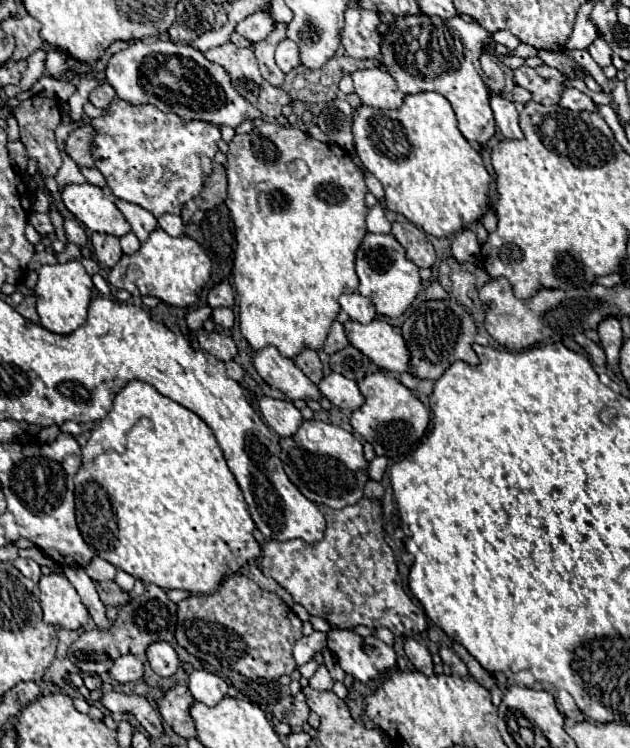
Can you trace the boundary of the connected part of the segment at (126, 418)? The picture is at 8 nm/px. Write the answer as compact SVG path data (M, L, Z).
M130 381L124 389L120 389L120 393L114 399L112 411L102 421L98 421L98 425L92 429L88 443L82 449L82 467L76 473L74 483L76 483L76 511L80 515L78 527L80 527L84 541L94 549L94 553L98 557L106 559L114 567L140 579L144 585L154 583L162 589L184 589L190 593L210 595L220 587L220 583L228 575L238 573L242 567L248 565L248 561L252 561L260 555L260 545L252 535L254 533L254 521L250 519L248 505L244 501L244 495L242 495L234 475L230 473L230 469L224 461L222 449L218 447L218 441L216 441L212 429L196 413L192 413L190 409L178 405L176 401L160 395L152 385L148 385L144 381Z

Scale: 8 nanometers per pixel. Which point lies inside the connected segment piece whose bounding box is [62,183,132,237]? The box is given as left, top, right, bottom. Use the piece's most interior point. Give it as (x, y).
(87, 203)

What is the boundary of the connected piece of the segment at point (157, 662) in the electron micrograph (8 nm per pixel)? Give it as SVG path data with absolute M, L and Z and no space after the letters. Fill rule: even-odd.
M158 641L152 643L146 651L148 655L148 663L154 669L154 673L158 673L160 677L172 677L178 669L180 669L180 659L176 655L176 651L166 643L166 641Z

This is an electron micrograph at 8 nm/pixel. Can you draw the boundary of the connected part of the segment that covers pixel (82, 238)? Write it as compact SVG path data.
M64 217L64 229L66 229L68 241L76 243L78 247L84 247L86 245L86 233L84 233L82 225L74 217Z

